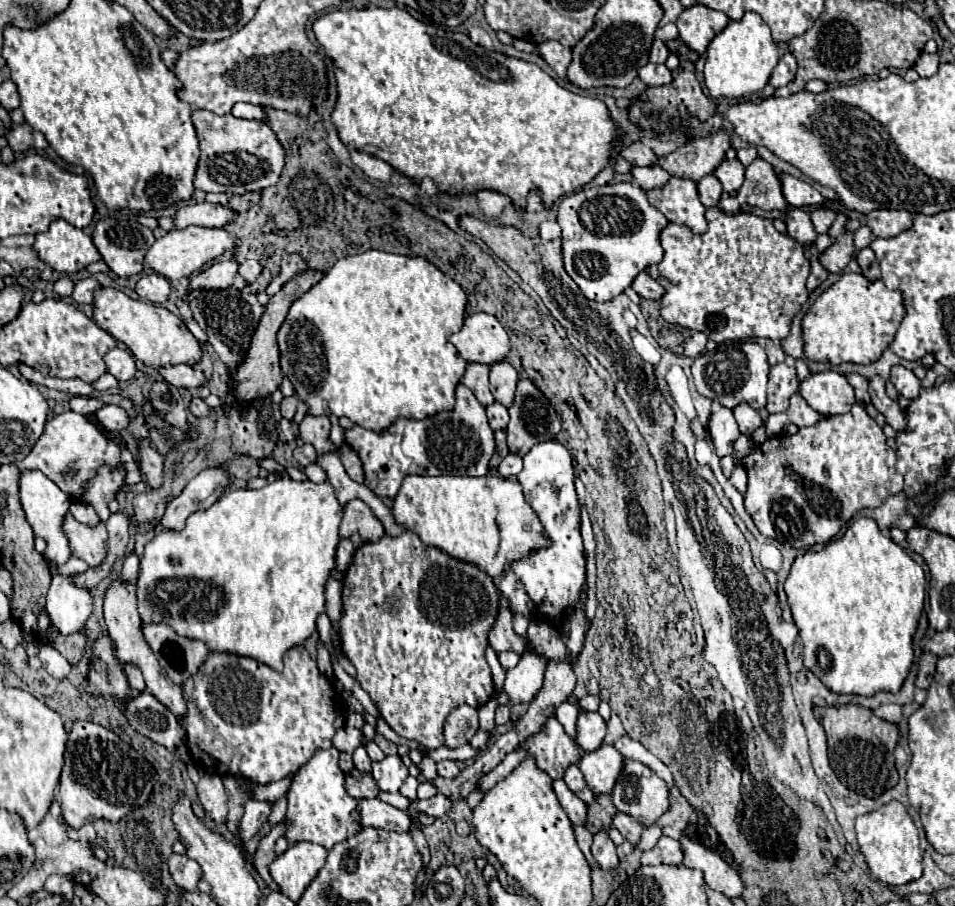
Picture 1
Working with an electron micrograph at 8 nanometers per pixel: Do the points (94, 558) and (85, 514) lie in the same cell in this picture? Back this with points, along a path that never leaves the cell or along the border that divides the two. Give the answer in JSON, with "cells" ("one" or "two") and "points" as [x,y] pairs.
{"cells":"two","points":[[69,512],[80,523],[82,523],[82,525],[87,525],[88,527],[97,527],[101,522]]}

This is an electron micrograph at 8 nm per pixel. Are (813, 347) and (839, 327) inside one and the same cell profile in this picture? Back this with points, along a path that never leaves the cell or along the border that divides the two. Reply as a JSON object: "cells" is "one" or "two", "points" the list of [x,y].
{"cells":"one","points":[[818,327]]}

